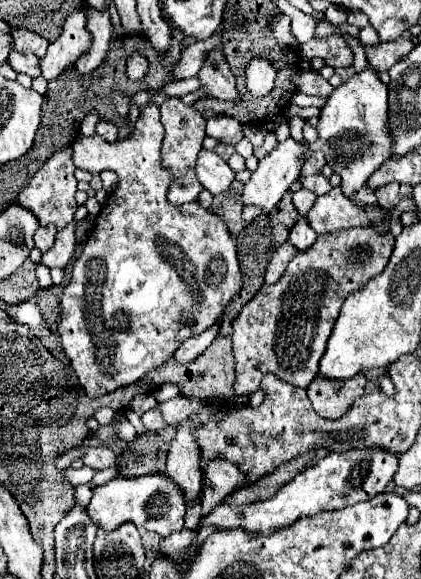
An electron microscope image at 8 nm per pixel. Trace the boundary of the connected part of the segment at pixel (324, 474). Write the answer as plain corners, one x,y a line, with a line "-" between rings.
346,452
346,454
328,454
326,458
322,458
318,464
314,464
312,468
308,468
306,472
298,474
292,482
288,482
286,486
282,486
274,498
266,500
266,502
256,502
256,504
246,504
246,506
216,506
214,512
208,512
200,518
200,526
216,526
220,530
236,530
242,528
248,534
272,534
280,528
288,528
292,526
296,520
306,518
306,516
314,516
320,514
324,510
340,510
344,506
352,506
358,502
366,502
370,498
374,498
376,494
382,494
388,486
388,482
392,480
396,466
398,464
398,456
386,456
386,452

